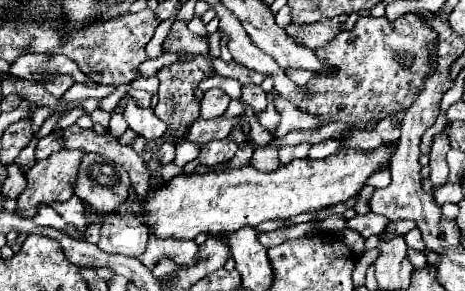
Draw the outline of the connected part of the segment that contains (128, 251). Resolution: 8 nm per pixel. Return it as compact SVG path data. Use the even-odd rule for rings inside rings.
M110 213L103 215L98 247L110 255L130 255L138 257L146 249L148 227L128 215Z

